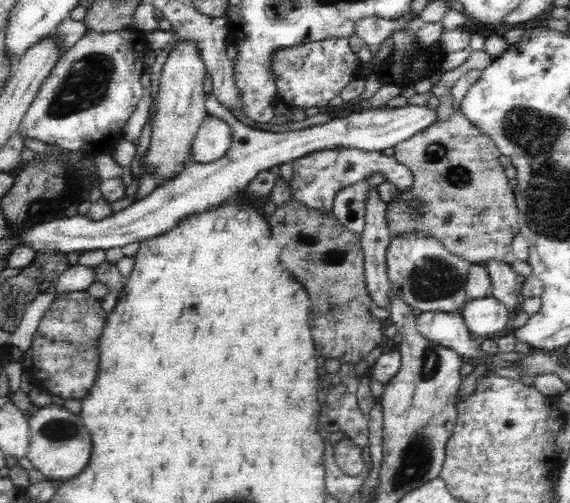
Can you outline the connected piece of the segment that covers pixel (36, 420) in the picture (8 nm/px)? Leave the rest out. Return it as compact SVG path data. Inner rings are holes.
M52 403L39 407L27 417L27 422L30 441L25 457L50 481L73 478L89 463L90 447L92 447L90 433L86 431L79 414Z

